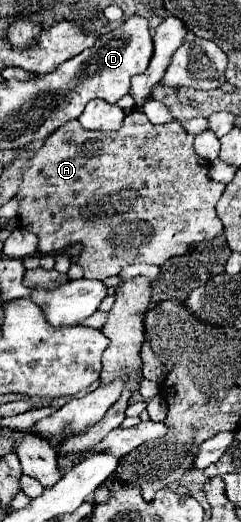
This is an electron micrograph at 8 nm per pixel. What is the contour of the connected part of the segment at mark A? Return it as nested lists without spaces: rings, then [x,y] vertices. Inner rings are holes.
[[[133,109],[131,113],[127,113],[125,119],[123,119],[123,125],[119,127],[119,131],[89,131],[89,129],[83,129],[79,125],[79,121],[65,123],[63,127],[59,127],[59,131],[55,131],[55,135],[49,135],[45,139],[45,143],[39,147],[39,151],[29,161],[29,167],[27,167],[27,171],[23,175],[23,185],[21,185],[19,193],[17,193],[17,199],[21,201],[19,221],[21,221],[23,229],[33,231],[39,237],[37,249],[41,253],[61,251],[61,249],[65,249],[65,247],[69,247],[73,243],[83,243],[85,249],[81,251],[79,265],[83,267],[87,279],[99,279],[99,281],[103,281],[107,277],[119,275],[119,271],[125,267],[125,263],[163,265],[171,257],[183,255],[191,245],[215,239],[223,231],[223,223],[215,215],[215,203],[219,201],[221,193],[225,191],[225,183],[217,183],[217,181],[209,179],[209,175],[207,175],[209,173],[209,161],[201,159],[195,153],[193,139],[195,139],[195,135],[189,133],[179,121],[171,121],[171,123],[163,123],[163,125],[153,125],[153,123],[149,123],[149,119],[145,117],[145,113],[141,109]]]

